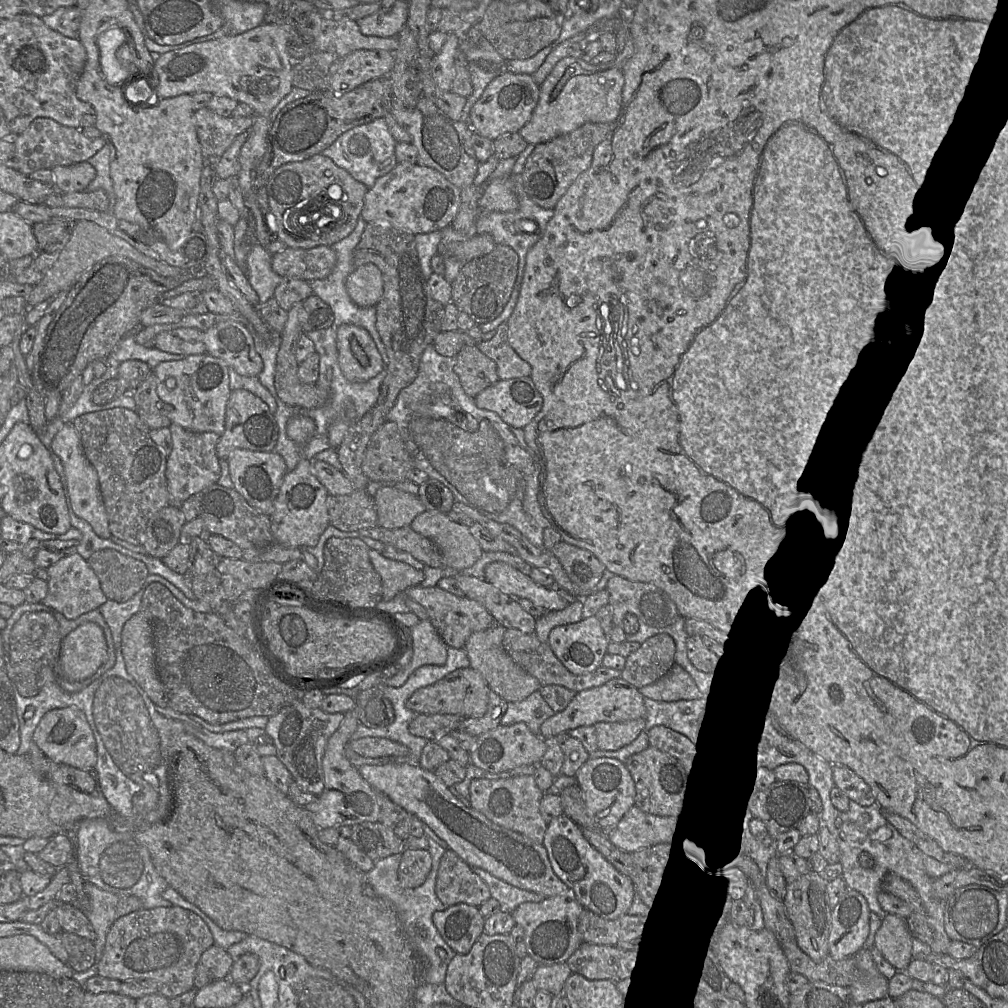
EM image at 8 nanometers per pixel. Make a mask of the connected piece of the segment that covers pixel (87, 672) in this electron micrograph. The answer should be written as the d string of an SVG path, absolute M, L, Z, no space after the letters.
M86 622L62 639L58 678L81 681L89 678L106 662L107 644L101 627Z

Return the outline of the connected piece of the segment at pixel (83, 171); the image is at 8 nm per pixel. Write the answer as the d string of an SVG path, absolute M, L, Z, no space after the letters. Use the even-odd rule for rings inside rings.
M88 161L52 168L54 186L61 193L85 191L96 176L96 169Z

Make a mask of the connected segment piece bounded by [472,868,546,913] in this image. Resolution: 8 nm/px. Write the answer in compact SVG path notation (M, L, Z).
M481 868L472 869L488 886L491 897L499 902L502 912L512 913L522 903L539 902L546 898L541 894L512 886Z

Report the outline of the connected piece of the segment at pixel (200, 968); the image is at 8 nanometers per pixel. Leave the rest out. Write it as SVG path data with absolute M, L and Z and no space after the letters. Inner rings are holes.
M213 944L200 957L194 977L194 987L200 989L205 985L223 978L229 978L234 959L226 949Z

